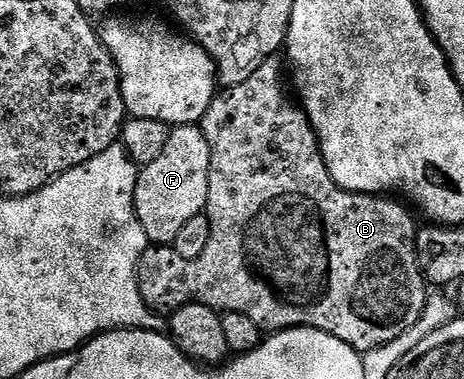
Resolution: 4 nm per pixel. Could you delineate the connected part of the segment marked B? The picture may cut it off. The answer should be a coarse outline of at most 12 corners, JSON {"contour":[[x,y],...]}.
{"contour":[[278,58],[221,89],[191,302],[358,352],[425,305],[403,201],[328,175]]}

